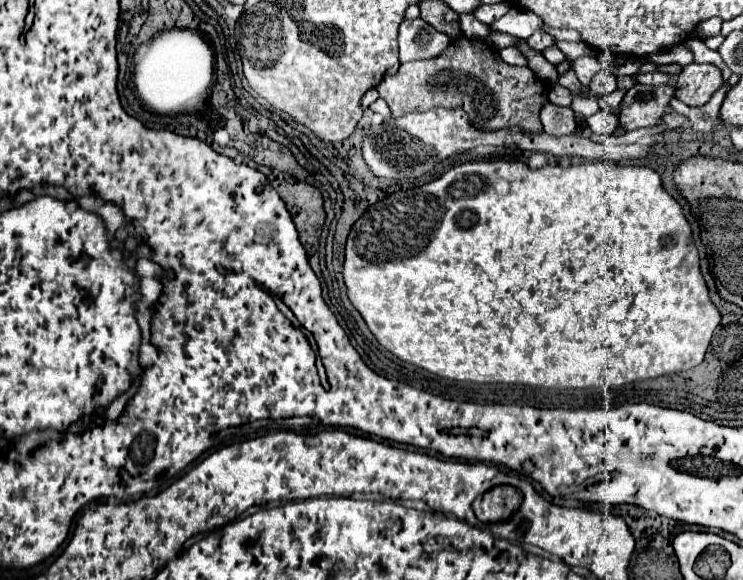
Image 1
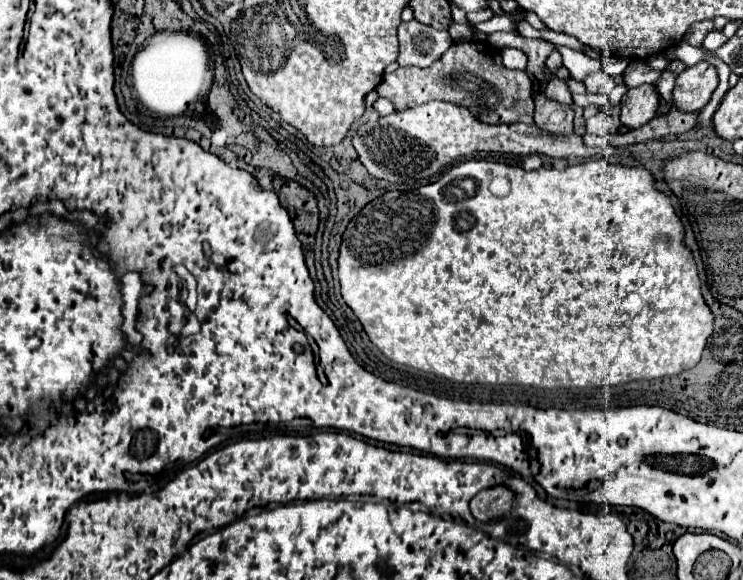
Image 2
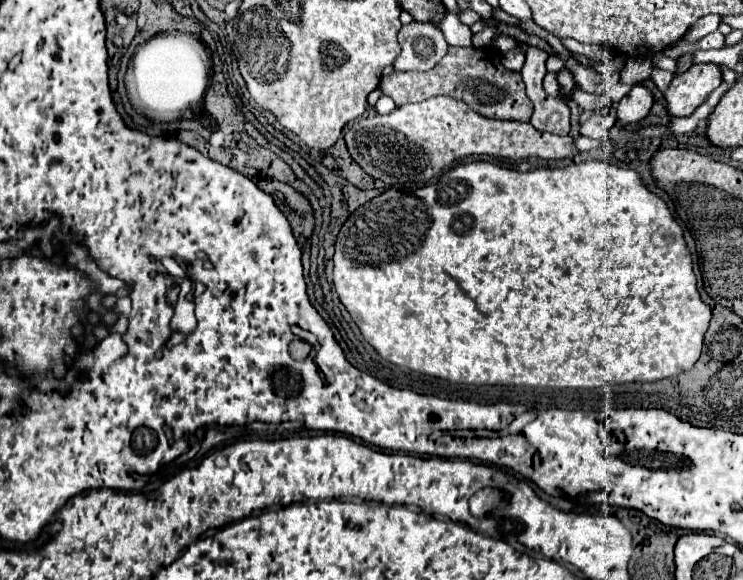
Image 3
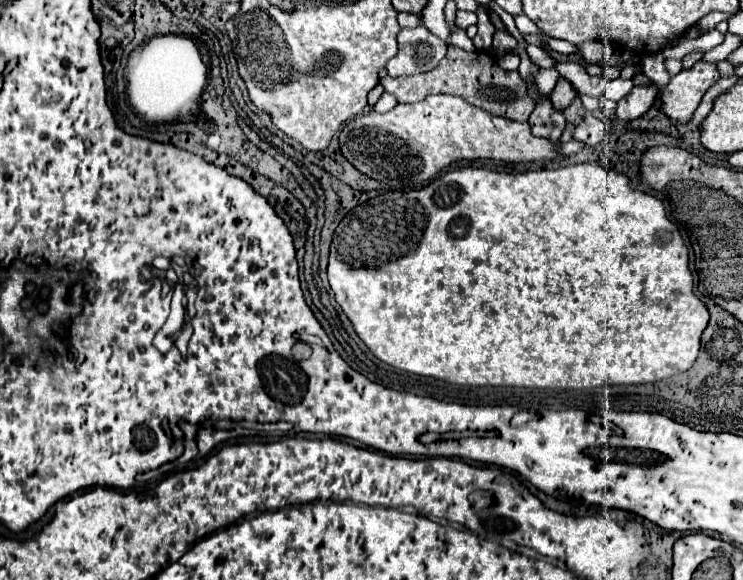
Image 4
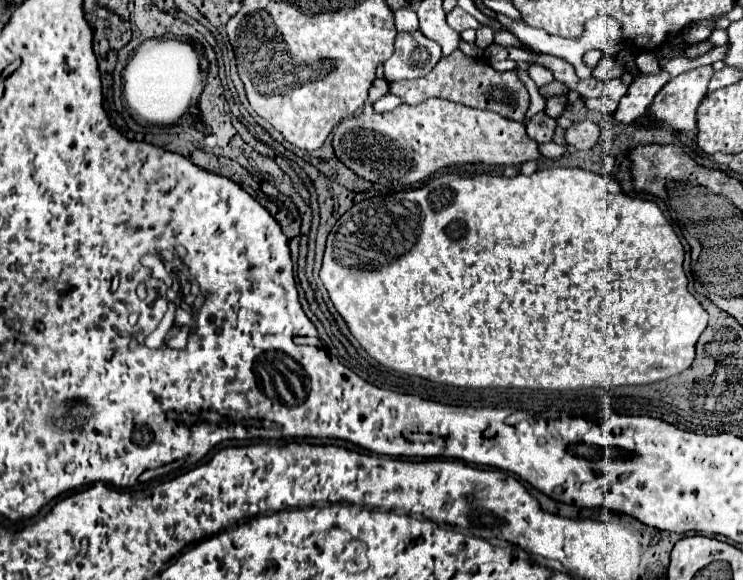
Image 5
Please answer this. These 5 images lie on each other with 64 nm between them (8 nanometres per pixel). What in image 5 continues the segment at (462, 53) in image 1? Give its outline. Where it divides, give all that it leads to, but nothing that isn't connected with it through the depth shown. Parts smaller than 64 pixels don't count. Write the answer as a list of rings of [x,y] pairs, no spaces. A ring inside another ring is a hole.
[[[456,50],[448,58],[440,60],[436,64],[436,68],[424,78],[400,80],[396,84],[390,84],[390,92],[400,96],[410,106],[416,106],[428,98],[444,98],[444,100],[452,100],[452,102],[458,102],[458,104],[464,104],[470,108],[490,110],[490,112],[496,112],[508,120],[516,120],[516,122],[524,120],[524,114],[530,104],[524,82],[518,78],[516,70],[496,72],[484,60],[464,56],[462,50]]]

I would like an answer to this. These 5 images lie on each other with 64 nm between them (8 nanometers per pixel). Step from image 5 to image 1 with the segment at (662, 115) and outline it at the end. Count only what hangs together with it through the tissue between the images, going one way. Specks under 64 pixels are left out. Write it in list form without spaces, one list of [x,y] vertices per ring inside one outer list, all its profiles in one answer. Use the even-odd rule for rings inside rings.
[[[690,64],[678,76],[676,98],[688,106],[706,104],[722,86],[722,74],[714,64]]]

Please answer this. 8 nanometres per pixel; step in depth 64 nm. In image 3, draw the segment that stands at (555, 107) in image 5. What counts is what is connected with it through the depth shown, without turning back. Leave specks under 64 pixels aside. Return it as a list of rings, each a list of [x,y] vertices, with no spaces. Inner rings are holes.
[[[562,68],[562,70],[558,72],[558,82],[560,82],[562,96],[564,96],[566,100],[570,100],[570,96],[572,96],[572,90],[576,88],[576,84],[574,84],[574,80],[572,80],[572,74],[570,74],[566,68]]]

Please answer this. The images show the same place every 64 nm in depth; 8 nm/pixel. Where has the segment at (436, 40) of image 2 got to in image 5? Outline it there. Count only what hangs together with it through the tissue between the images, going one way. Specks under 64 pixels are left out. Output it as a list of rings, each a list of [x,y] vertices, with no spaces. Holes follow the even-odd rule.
[[[420,30],[398,34],[394,54],[384,62],[384,78],[388,82],[422,78],[440,60],[440,46],[428,40]]]

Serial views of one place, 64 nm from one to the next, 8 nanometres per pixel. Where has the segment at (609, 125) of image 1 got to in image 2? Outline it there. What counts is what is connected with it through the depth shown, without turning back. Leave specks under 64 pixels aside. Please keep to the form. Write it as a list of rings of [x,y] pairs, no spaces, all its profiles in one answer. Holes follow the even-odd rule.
[[[598,112],[596,116],[586,120],[586,134],[596,134],[596,136],[608,136],[612,134],[614,120],[610,122],[610,116],[606,112]]]

